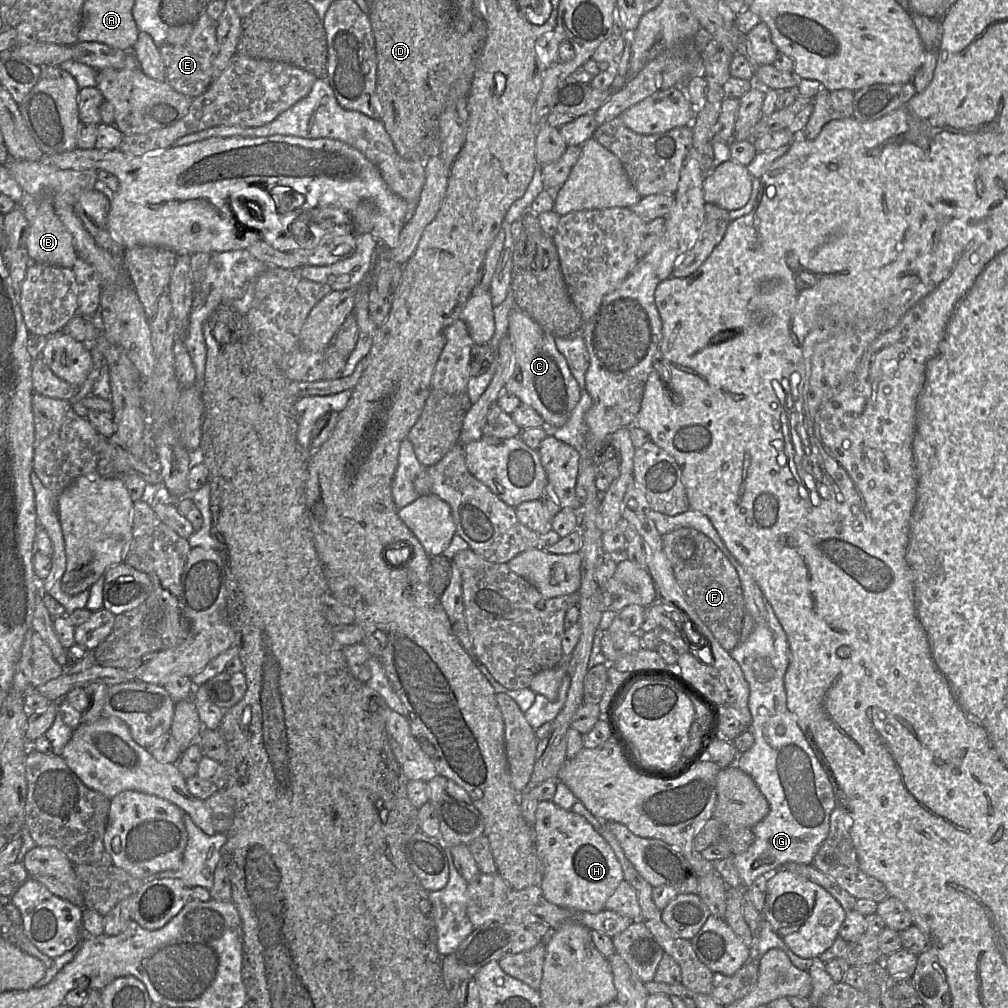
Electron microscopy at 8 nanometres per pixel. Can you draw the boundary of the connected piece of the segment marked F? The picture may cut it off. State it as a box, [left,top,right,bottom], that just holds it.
[661,528,745,651]

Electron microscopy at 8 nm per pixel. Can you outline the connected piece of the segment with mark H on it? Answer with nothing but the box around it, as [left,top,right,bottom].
[532,801,624,913]

